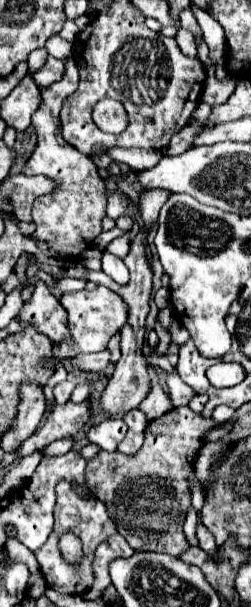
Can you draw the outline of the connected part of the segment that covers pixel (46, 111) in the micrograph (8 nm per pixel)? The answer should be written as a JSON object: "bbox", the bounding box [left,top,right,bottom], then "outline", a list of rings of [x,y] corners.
{"bbox":[22,58,106,256],"outline":[[[72,58],[66,61],[66,70],[64,78],[56,84],[50,84],[42,88],[42,102],[36,114],[32,116],[32,126],[36,130],[36,148],[28,162],[22,168],[24,176],[36,176],[44,174],[56,182],[60,182],[60,190],[54,190],[52,194],[40,196],[34,206],[32,206],[32,216],[36,224],[34,238],[38,240],[48,240],[52,242],[52,248],[56,252],[64,252],[68,256],[76,256],[78,252],[86,250],[92,246],[94,238],[102,232],[102,218],[106,216],[106,184],[92,162],[92,158],[86,158],[80,154],[74,146],[64,142],[60,134],[60,106],[64,98],[68,98],[74,90],[78,88],[79,68],[69,67],[77,66],[76,61]]]}

